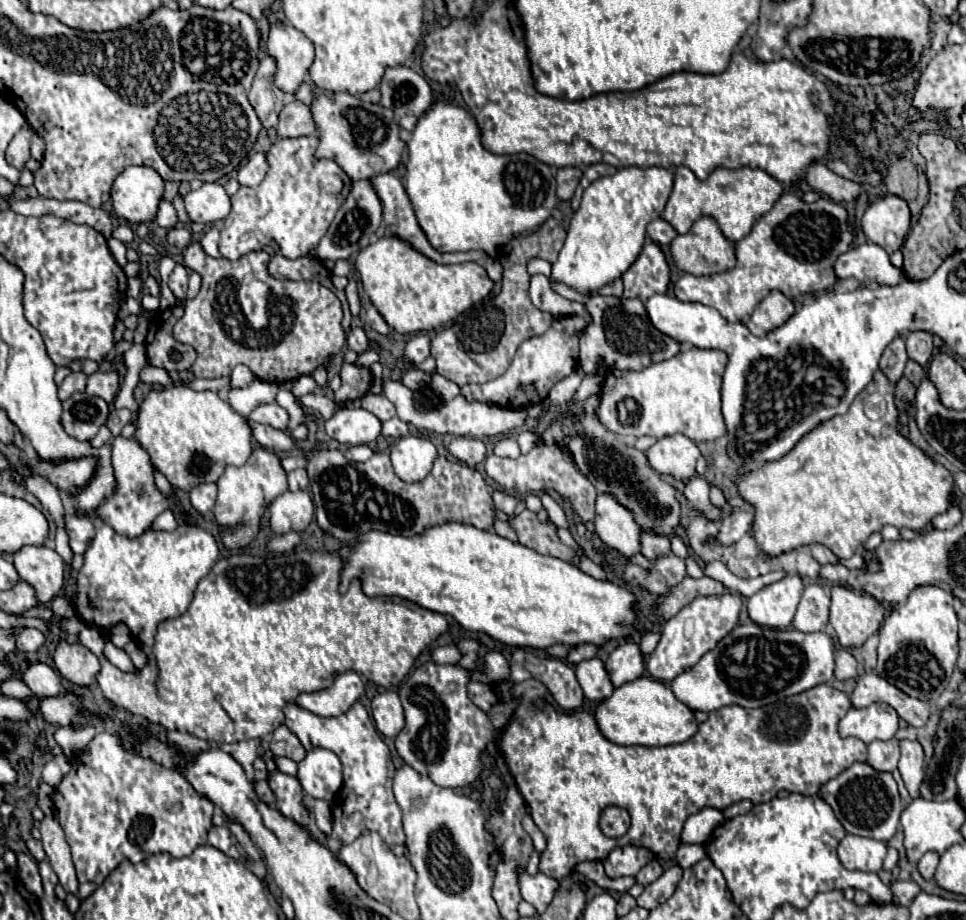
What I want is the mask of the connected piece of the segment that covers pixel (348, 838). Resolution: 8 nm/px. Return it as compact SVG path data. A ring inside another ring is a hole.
M356 701L346 713L338 717L320 717L296 703L284 705L286 725L292 733L298 735L304 749L328 749L338 755L344 767L344 783L332 803L332 835L342 843L352 843L364 829L378 831L384 837L384 843L394 849L394 845L404 845L404 829L402 829L402 811L392 793L394 779L394 763L388 745L382 741L378 729L374 727L368 711L360 701Z

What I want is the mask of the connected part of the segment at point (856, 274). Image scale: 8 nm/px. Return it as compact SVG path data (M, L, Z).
M874 243L858 245L840 255L834 263L834 271L838 279L854 277L860 283L874 279L880 285L898 285L904 281L902 269L896 269L890 263L888 253Z

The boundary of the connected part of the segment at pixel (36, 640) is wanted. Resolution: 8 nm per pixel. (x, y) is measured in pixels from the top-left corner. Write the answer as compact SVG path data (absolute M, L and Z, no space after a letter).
M26 627L26 629L18 635L18 639L16 639L16 649L22 651L22 653L32 653L32 651L36 651L38 647L42 647L44 643L46 643L46 637L44 637L38 629Z

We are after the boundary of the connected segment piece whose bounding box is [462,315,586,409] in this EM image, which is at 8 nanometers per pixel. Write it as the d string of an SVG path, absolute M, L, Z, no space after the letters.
M580 315L554 319L546 333L520 343L514 361L506 373L484 385L464 385L462 395L466 397L466 401L484 401L488 405L504 405L510 409L528 409L530 405L542 403L554 383L568 377L578 367L578 339L584 327L586 319Z

